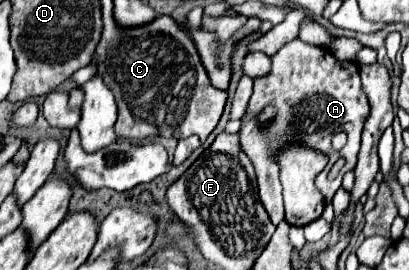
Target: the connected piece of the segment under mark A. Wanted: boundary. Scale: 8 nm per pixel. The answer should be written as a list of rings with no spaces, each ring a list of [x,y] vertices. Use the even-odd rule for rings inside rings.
[[[293,40],[293,42],[289,42],[289,44],[285,44],[285,46],[283,46],[283,48],[281,48],[281,50],[279,50],[279,52],[277,52],[277,54],[275,54],[275,56],[273,56],[273,58],[271,58],[271,62],[273,62],[273,70],[271,70],[271,74],[269,74],[269,76],[265,76],[265,78],[257,78],[257,80],[255,80],[255,84],[253,84],[253,96],[251,96],[251,100],[249,100],[249,108],[247,108],[247,114],[245,114],[245,116],[243,116],[243,126],[241,126],[241,132],[239,132],[239,136],[241,136],[241,148],[243,148],[243,152],[245,152],[245,154],[247,154],[247,156],[249,156],[249,158],[251,158],[251,162],[253,162],[253,166],[255,166],[255,172],[257,172],[257,182],[259,182],[259,196],[261,196],[261,202],[263,202],[263,206],[265,206],[265,208],[267,208],[267,212],[269,212],[269,218],[271,218],[271,222],[273,222],[273,224],[275,224],[275,226],[277,226],[277,224],[279,224],[279,222],[283,222],[283,214],[285,214],[285,212],[283,212],[283,198],[281,198],[281,182],[279,182],[279,166],[277,166],[277,164],[275,164],[275,160],[273,160],[273,156],[275,156],[275,152],[277,152],[277,148],[279,148],[279,146],[281,146],[281,144],[283,144],[283,140],[289,140],[289,142],[297,142],[297,140],[299,140],[299,138],[301,138],[301,128],[303,128],[303,138],[305,138],[305,146],[311,146],[311,148],[315,148],[315,150],[319,150],[319,152],[323,152],[323,154],[327,154],[327,156],[329,156],[329,164],[327,164],[327,168],[325,168],[325,170],[323,170],[323,172],[321,172],[321,174],[319,174],[319,176],[317,176],[317,180],[315,180],[315,182],[317,182],[317,188],[319,188],[319,190],[321,190],[321,194],[323,194],[323,196],[325,196],[325,200],[327,200],[327,202],[331,202],[331,198],[333,198],[333,194],[335,194],[335,192],[337,192],[337,188],[339,188],[339,186],[341,186],[341,172],[343,172],[343,174],[345,174],[345,172],[347,172],[347,170],[353,170],[353,168],[355,168],[355,164],[357,164],[357,154],[359,154],[359,144],[361,144],[361,130],[363,130],[363,122],[365,122],[365,120],[367,120],[367,116],[369,116],[369,104],[367,104],[367,96],[363,96],[363,88],[361,88],[361,80],[359,80],[359,68],[357,68],[357,64],[355,64],[355,62],[339,62],[339,60],[337,60],[337,58],[335,58],[335,56],[333,56],[333,54],[331,54],[331,52],[329,52],[329,50],[327,50],[327,48],[315,48],[315,46],[311,46],[311,44],[303,44],[303,42],[299,42],[299,40]],[[267,104],[273,104],[273,106],[275,106],[275,108],[277,108],[277,116],[275,116],[275,118],[273,118],[273,120],[271,120],[271,124],[269,124],[269,126],[265,126],[265,128],[259,128],[259,126],[257,126],[257,124],[255,124],[255,116],[259,116],[259,112],[261,112],[261,110],[263,110],[263,108],[265,108],[265,106],[267,106]],[[335,132],[347,132],[347,144],[345,144],[345,146],[343,146],[343,148],[341,148],[341,150],[339,150],[339,152],[335,152],[335,150],[333,150],[333,146],[331,146],[331,136],[333,136],[333,134],[335,134]],[[341,156],[343,156],[343,158],[345,158],[345,168],[343,168],[343,170],[341,170],[341,172],[339,172],[339,176],[337,176],[337,178],[333,178],[333,180],[331,180],[331,178],[329,178],[329,170],[331,170],[331,166],[333,166],[333,164],[335,164],[335,162],[337,162],[337,160],[339,160],[339,158],[341,158]]]

